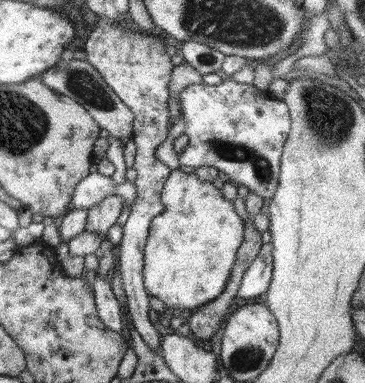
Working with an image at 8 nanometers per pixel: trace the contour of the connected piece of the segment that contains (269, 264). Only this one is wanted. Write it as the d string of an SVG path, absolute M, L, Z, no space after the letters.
M272 243L263 244L256 258L244 271L239 298L256 298L268 290L273 273Z

